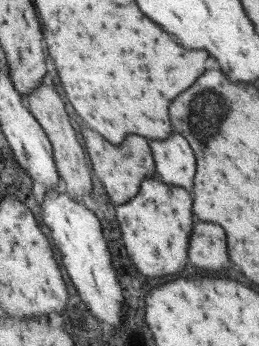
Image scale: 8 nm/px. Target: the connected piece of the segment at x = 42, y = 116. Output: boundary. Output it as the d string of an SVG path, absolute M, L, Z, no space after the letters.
M39 86L26 98L29 112L37 119L43 131L52 144L52 155L56 171L61 178L62 188L73 200L82 200L90 196L92 192L91 172L87 167L87 156L83 146L77 141L77 134L69 121L69 114L65 112L65 104L59 98L57 90L53 86Z

